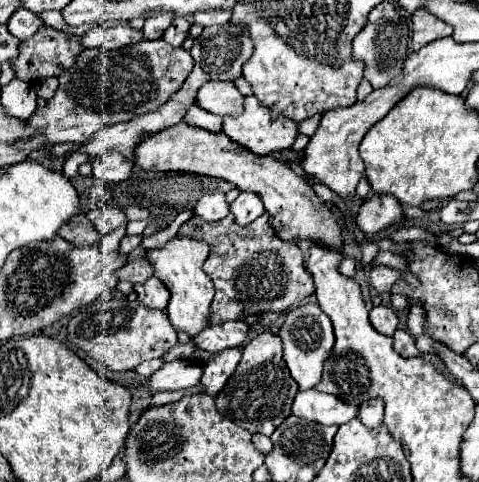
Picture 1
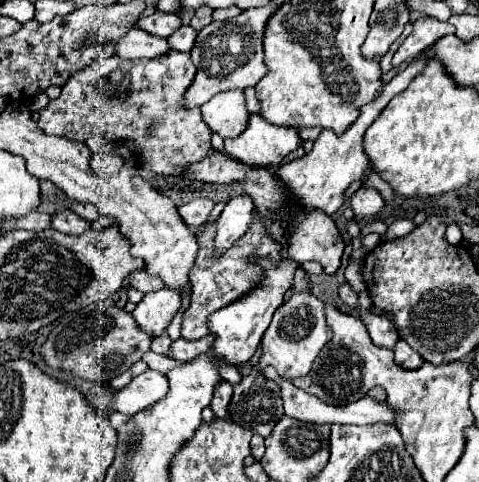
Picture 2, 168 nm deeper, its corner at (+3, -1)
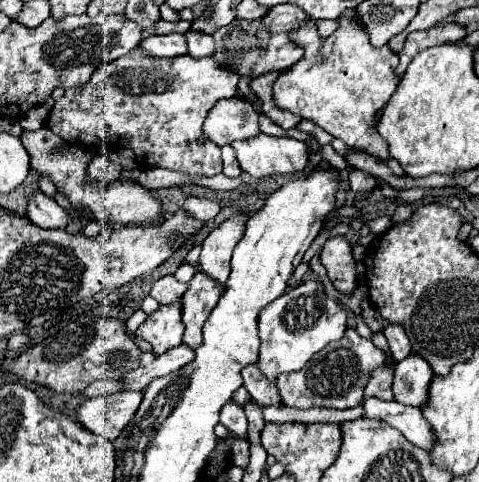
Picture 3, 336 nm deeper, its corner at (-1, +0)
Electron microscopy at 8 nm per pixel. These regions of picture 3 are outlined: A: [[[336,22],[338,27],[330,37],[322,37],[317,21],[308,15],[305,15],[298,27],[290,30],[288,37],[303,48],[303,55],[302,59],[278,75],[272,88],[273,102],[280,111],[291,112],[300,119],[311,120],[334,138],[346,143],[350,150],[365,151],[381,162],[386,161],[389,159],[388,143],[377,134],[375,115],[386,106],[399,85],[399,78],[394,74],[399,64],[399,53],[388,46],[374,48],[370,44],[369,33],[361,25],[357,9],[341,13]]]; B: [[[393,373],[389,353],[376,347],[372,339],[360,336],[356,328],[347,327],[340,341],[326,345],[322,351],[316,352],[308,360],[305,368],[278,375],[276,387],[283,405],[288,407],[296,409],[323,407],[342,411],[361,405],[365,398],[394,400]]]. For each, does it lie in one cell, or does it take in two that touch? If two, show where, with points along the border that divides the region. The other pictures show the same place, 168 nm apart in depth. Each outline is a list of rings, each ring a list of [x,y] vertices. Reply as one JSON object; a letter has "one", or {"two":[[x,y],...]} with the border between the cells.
{"A":"one","B":{"two":[[390,364],[376,368],[369,375],[369,380],[363,389],[365,397]]}}

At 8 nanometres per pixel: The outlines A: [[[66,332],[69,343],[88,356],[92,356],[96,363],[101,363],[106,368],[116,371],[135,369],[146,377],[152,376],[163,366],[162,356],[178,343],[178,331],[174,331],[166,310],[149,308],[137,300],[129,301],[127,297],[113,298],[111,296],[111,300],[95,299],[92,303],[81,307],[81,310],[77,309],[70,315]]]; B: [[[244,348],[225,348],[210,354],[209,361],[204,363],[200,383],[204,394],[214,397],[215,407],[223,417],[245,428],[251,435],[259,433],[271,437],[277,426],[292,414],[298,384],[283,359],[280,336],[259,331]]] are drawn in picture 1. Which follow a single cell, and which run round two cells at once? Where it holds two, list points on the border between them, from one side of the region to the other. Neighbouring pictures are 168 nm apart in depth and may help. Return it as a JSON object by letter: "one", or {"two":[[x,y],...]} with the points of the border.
{"A":{"two":[[161,358],[154,357],[148,359],[139,363],[135,368]]},"B":{"two":[[242,350],[236,367],[219,391],[213,396]]}}

